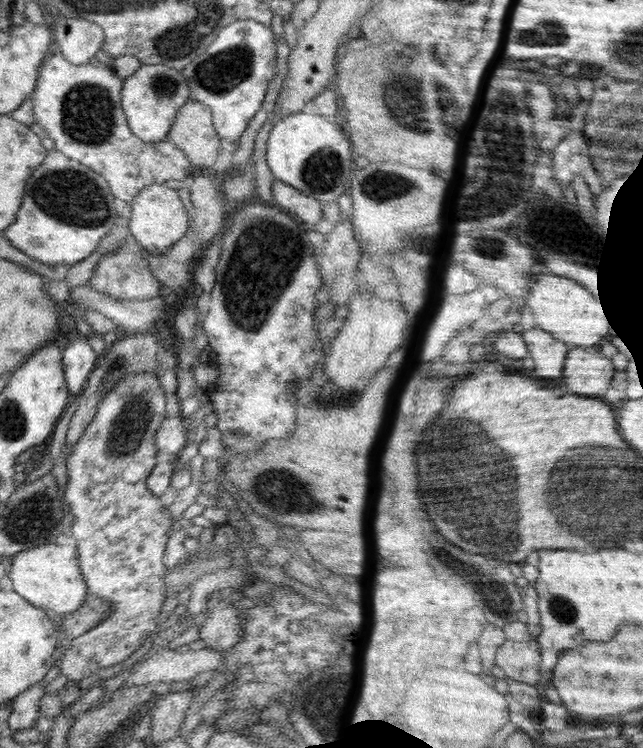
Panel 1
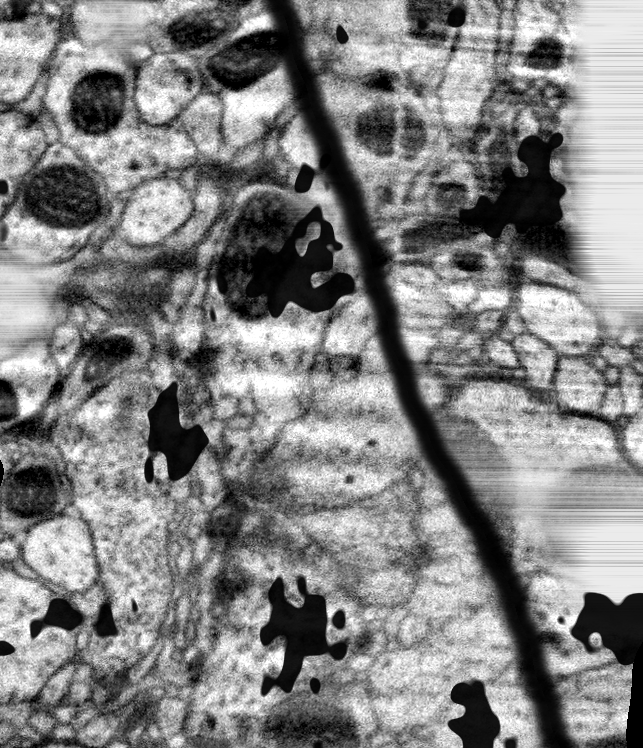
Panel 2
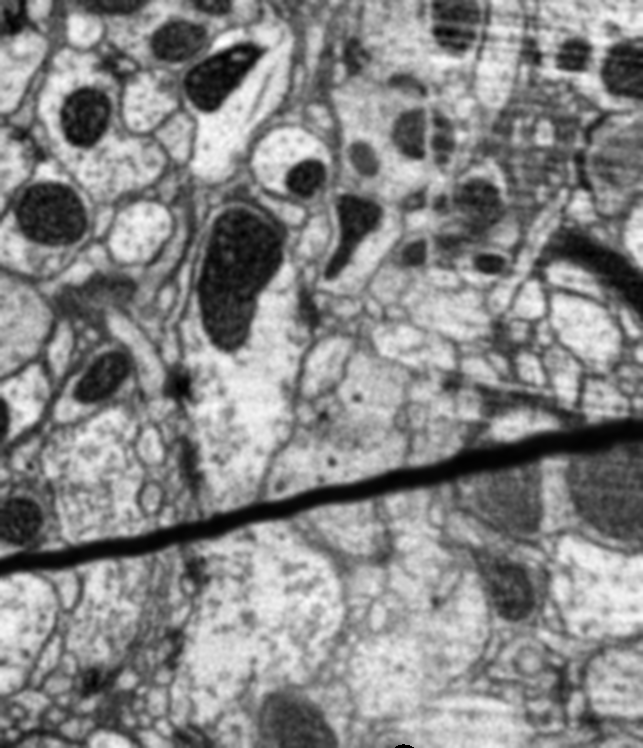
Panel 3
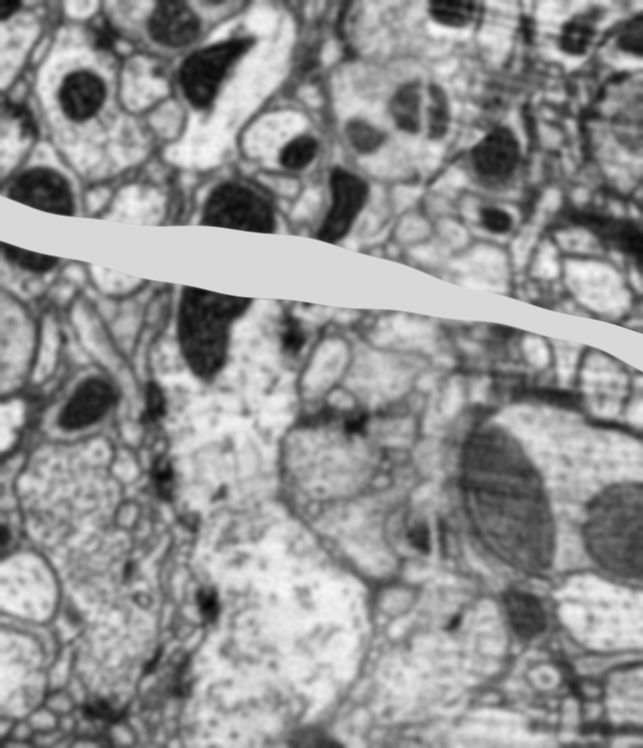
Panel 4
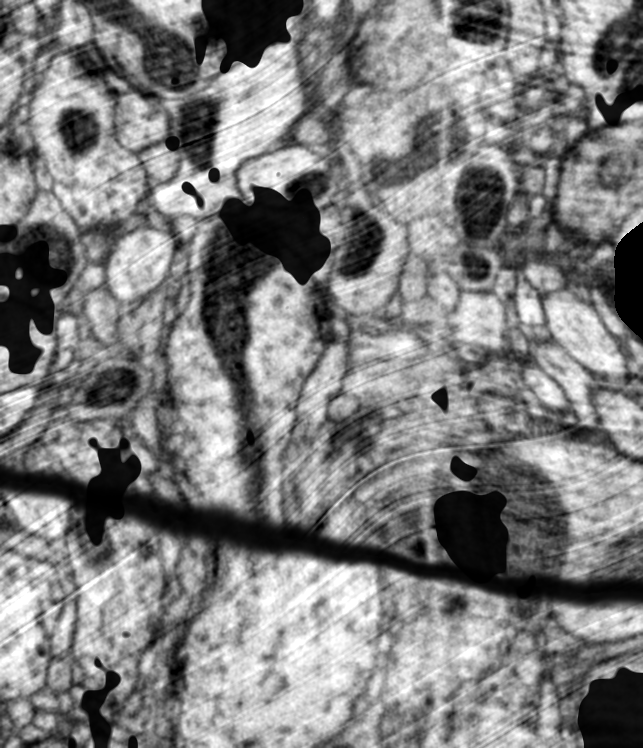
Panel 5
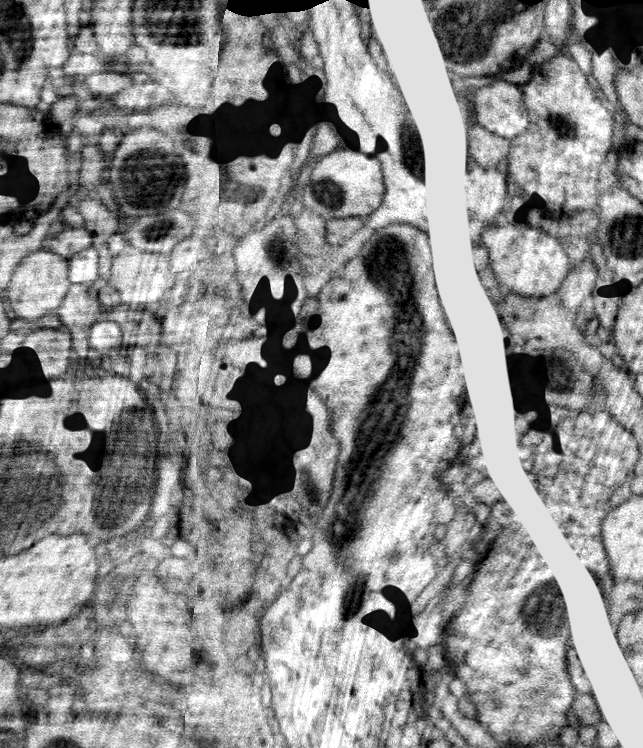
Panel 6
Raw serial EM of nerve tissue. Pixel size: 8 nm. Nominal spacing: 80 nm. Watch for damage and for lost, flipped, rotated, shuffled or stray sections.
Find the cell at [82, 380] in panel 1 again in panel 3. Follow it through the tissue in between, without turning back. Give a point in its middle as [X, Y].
[60, 349]

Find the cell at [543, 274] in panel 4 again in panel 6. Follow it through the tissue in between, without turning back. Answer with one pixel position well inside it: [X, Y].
[81, 268]

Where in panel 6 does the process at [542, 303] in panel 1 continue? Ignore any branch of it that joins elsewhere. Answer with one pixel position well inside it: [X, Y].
[36, 285]

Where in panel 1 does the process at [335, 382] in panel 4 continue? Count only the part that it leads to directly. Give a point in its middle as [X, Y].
[373, 331]

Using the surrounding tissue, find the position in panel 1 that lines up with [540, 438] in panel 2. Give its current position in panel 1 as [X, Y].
[544, 422]

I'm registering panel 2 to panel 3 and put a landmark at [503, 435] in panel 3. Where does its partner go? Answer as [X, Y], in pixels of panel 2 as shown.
[470, 414]

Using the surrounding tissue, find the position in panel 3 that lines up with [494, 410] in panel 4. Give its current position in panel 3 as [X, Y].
[495, 426]

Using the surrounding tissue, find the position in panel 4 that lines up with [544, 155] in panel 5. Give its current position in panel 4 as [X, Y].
[557, 111]

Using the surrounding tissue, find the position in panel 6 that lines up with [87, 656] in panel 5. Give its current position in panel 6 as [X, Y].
[550, 696]

